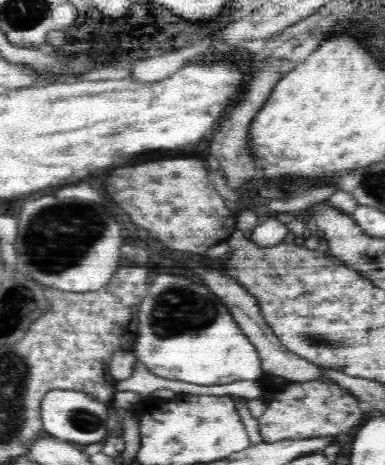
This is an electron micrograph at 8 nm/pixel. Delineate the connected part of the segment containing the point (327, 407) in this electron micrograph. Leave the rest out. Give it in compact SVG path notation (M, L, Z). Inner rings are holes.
M263 372L258 382L264 389L275 393L275 398L266 402L265 412L257 418L262 443L276 443L282 439L316 439L328 435L342 435L367 417L367 412L362 408L359 399L354 399L352 394L326 378L322 378L322 381L300 383Z

